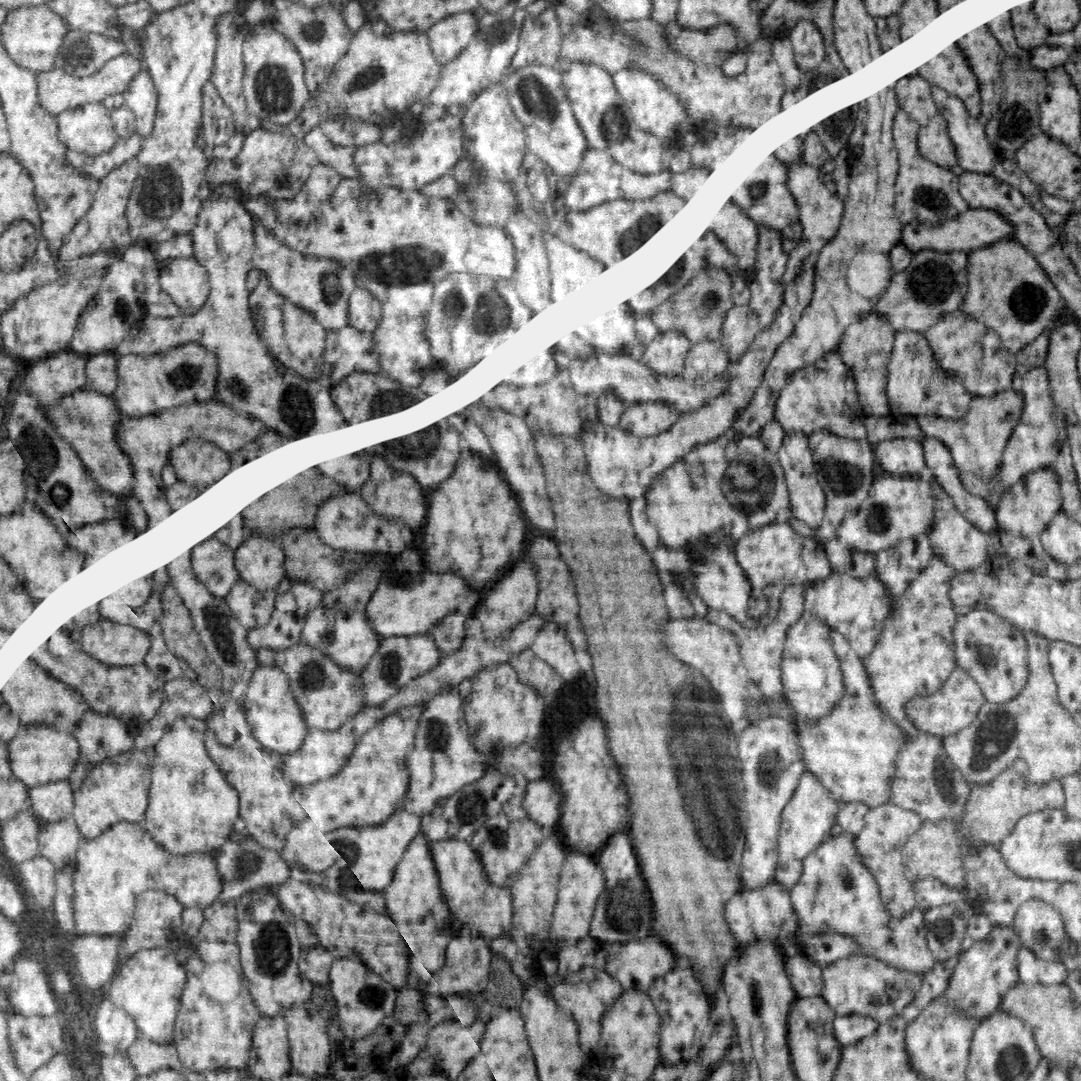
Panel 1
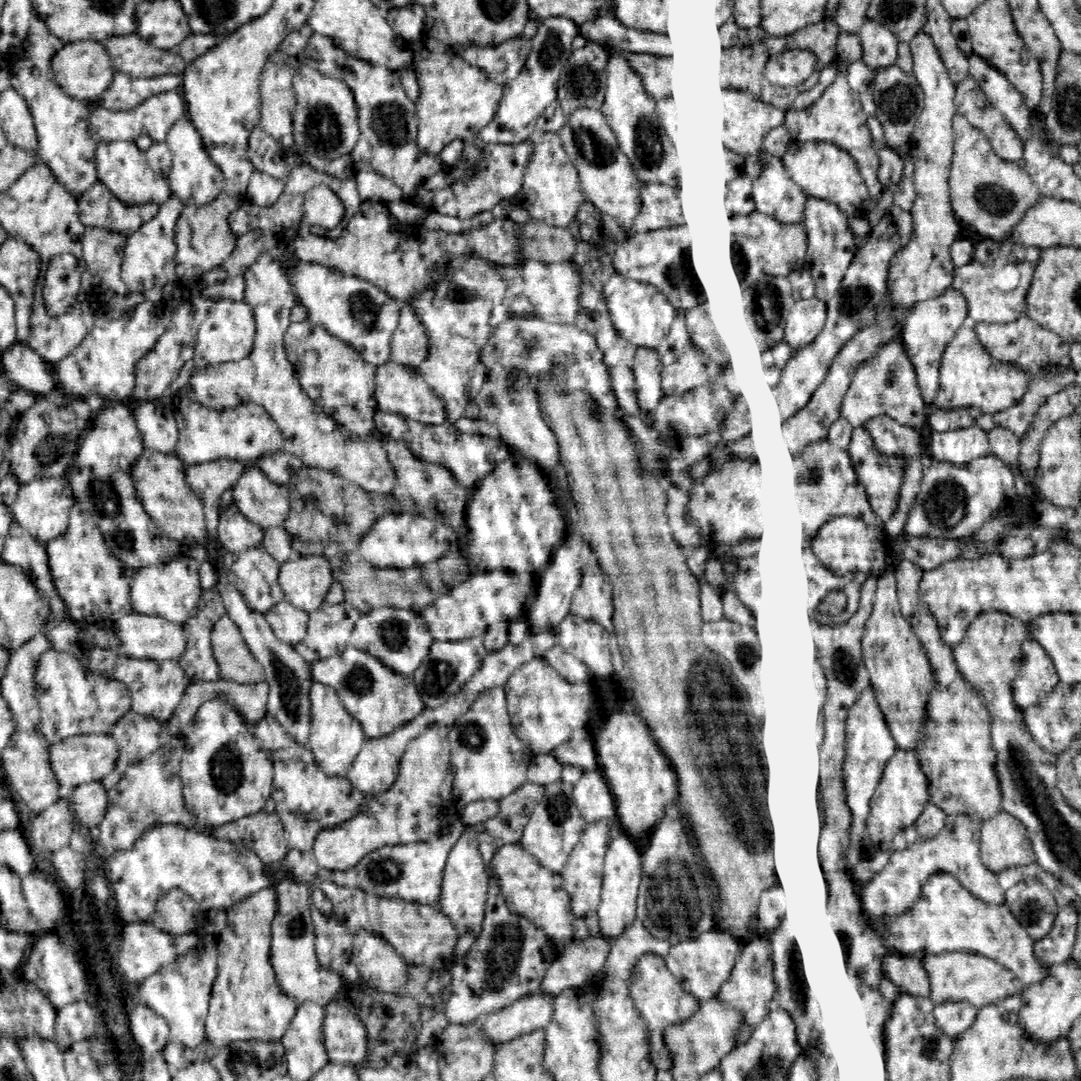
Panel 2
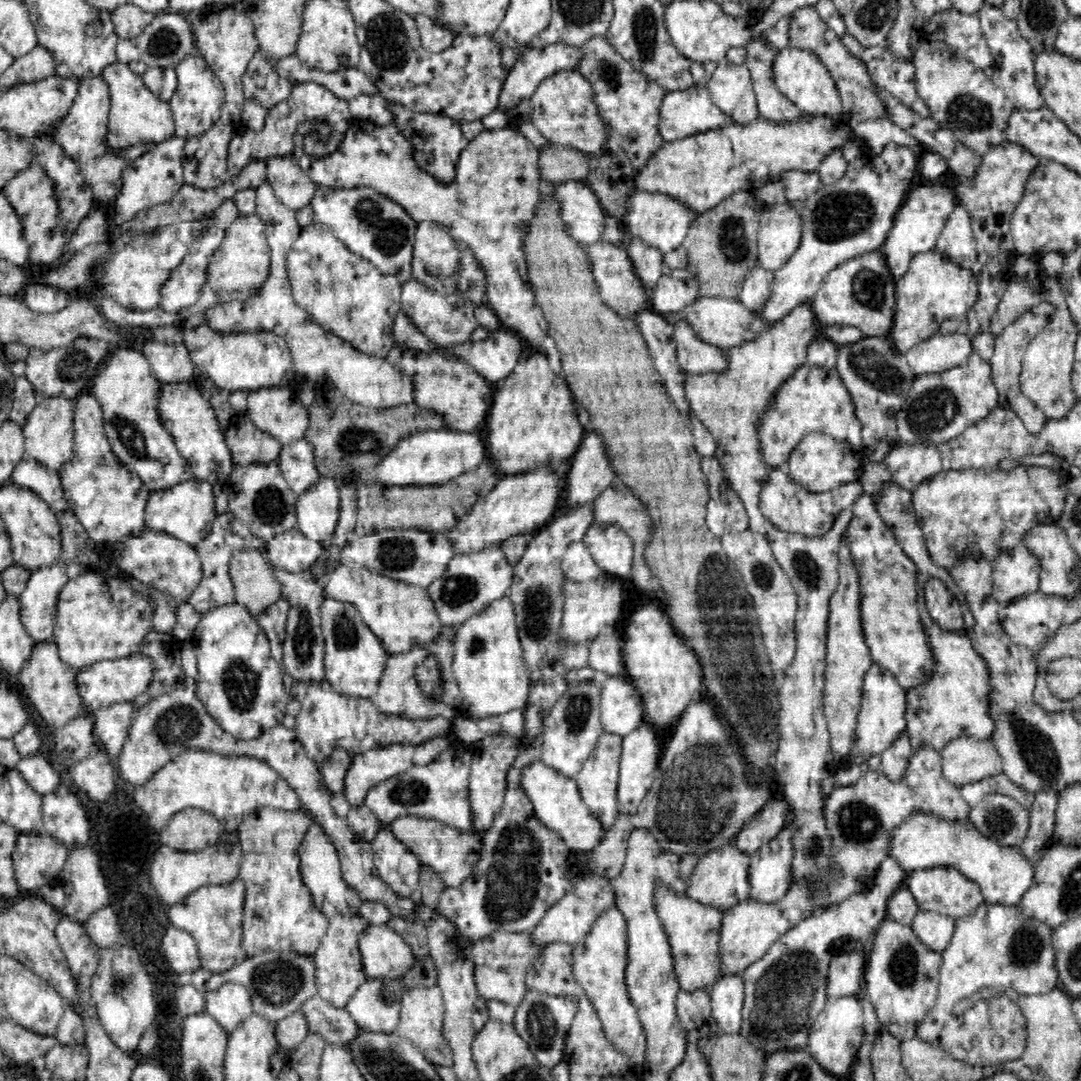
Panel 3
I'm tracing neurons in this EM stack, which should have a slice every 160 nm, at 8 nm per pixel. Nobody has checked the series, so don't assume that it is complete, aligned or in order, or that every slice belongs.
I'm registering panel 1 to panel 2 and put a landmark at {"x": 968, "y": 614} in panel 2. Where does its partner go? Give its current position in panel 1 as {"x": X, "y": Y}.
{"x": 902, "y": 628}

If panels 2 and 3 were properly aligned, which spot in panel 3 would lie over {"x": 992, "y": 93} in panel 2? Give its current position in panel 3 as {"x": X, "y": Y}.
{"x": 960, "y": 5}

